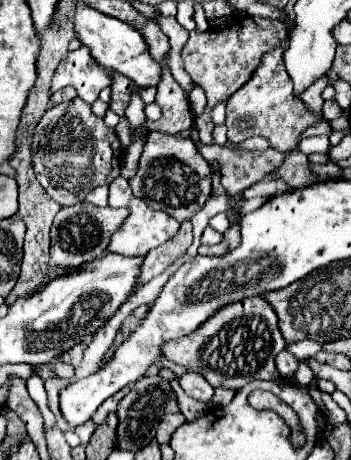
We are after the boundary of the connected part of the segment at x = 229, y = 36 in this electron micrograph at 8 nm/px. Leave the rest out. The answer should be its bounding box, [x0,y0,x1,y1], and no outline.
[183,20,289,144]

